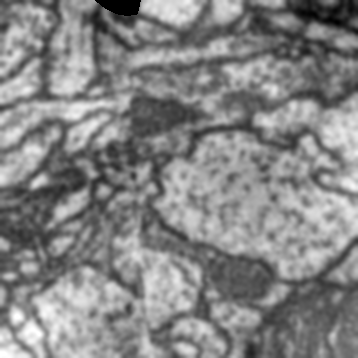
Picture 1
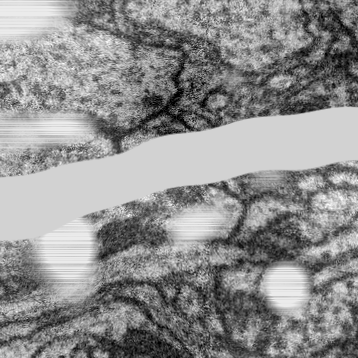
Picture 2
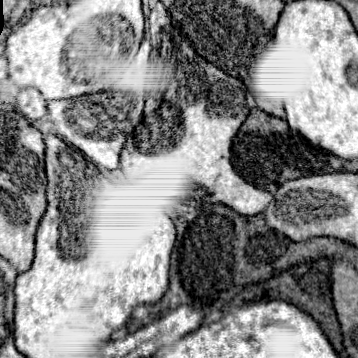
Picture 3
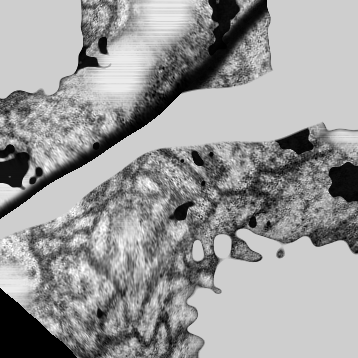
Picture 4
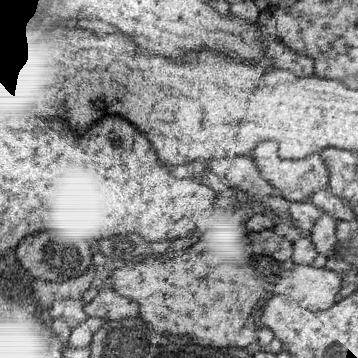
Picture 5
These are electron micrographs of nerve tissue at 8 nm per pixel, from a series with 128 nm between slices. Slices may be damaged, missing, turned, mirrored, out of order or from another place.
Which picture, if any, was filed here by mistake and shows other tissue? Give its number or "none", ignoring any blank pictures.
3

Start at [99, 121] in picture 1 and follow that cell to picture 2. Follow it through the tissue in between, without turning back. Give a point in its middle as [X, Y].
[263, 212]

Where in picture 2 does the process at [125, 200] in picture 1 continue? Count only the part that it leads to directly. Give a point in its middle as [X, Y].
[218, 100]

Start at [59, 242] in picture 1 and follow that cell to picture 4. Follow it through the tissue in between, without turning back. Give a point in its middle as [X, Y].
[99, 236]

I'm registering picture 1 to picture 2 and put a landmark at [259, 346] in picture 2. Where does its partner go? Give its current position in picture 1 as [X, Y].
[68, 24]

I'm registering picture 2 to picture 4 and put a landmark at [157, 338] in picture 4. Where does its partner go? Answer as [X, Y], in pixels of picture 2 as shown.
[309, 216]

